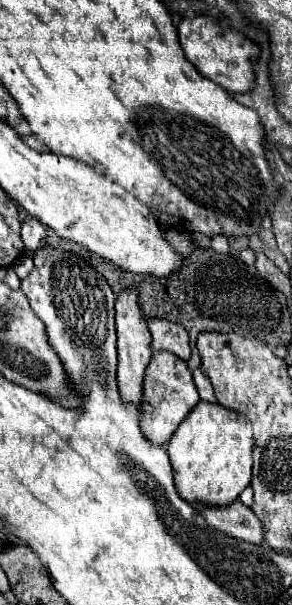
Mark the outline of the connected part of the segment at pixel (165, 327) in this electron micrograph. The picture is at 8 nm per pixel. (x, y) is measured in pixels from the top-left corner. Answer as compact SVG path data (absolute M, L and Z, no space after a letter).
M151 319L151 321L147 321L147 325L149 325L149 331L153 335L151 349L155 353L169 351L175 357L189 361L189 357L191 357L189 335L181 325L169 323L169 321L163 321L163 319Z

